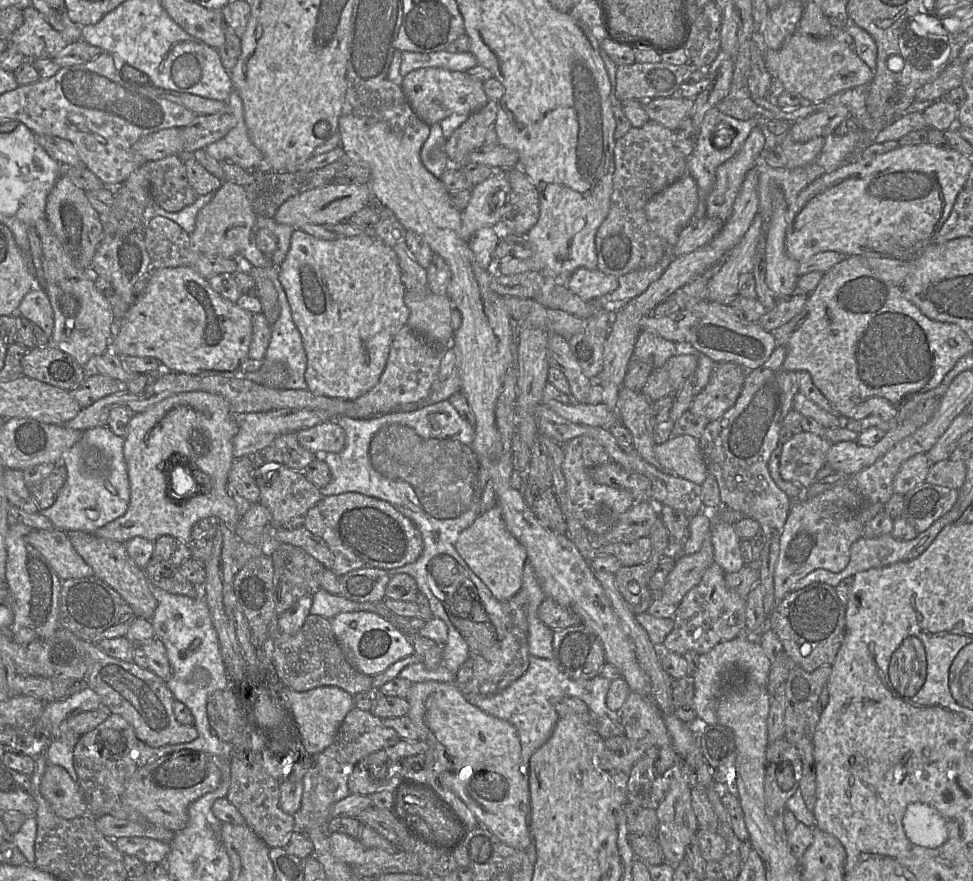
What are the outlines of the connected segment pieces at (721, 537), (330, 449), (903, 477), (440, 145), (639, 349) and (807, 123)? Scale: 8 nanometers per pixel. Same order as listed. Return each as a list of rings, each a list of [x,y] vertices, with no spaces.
[[[712,517],[711,538],[713,543],[714,561],[726,574],[736,573],[745,566],[740,549],[742,540],[736,534],[735,524],[724,522],[716,522],[713,524]]]
[[[333,420],[297,432],[297,440],[305,449],[317,455],[339,453],[346,445],[345,431]]]
[[[925,453],[917,454],[906,460],[894,477],[894,493],[906,495],[909,491],[923,484],[930,467]]]
[[[440,123],[431,125],[429,137],[421,149],[420,158],[425,168],[438,179],[451,166],[445,153],[445,143],[446,139]]]
[[[641,331],[634,350],[634,358],[659,369],[678,351],[676,343],[666,340],[652,332]]]
[[[844,105],[826,107],[792,124],[788,131],[788,138],[799,143],[819,136],[826,138],[849,117],[850,111]]]

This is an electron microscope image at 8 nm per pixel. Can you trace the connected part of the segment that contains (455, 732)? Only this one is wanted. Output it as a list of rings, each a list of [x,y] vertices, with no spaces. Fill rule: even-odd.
[[[428,680],[412,683],[406,696],[410,708],[407,716],[417,726],[419,738],[429,741],[437,753],[438,774],[468,806],[481,826],[490,830],[503,843],[525,850],[532,843],[529,829],[529,773],[522,761],[517,729],[507,720],[490,715],[468,702],[455,683]]]

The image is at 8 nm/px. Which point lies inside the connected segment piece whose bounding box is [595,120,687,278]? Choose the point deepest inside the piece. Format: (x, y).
(646, 160)

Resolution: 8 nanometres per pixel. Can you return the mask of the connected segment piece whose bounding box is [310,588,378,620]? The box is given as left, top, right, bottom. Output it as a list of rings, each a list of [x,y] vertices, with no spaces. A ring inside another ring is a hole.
[[[321,588],[313,595],[310,614],[320,615],[331,620],[342,612],[369,611],[376,613],[377,606],[376,602],[355,602]]]

